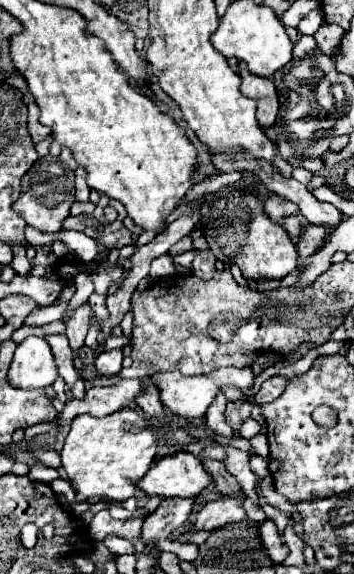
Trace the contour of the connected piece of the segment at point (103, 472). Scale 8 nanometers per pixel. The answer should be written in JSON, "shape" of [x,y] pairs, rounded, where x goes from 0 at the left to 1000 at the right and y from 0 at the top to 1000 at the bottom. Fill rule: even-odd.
{"shape":[[[353,709],[291,730],[257,723],[212,726],[172,782],[172,814],[195,831],[218,876],[263,866],[308,866],[325,876],[353,876],[381,862],[387,834],[421,821],[444,793],[444,775],[415,726],[387,713]]]}

